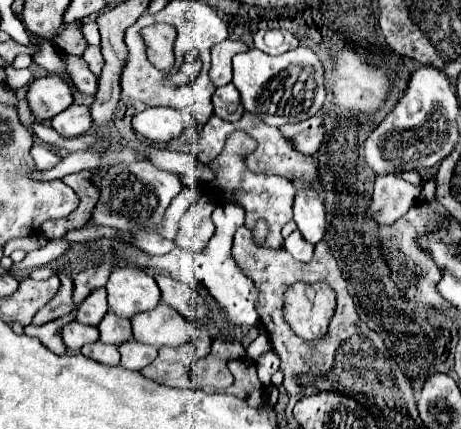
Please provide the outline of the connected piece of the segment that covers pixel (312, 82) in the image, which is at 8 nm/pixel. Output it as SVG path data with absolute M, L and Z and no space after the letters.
M305 45L287 51L279 57L265 55L259 49L249 49L233 59L233 85L241 95L245 111L255 113L271 127L299 123L313 117L325 103L325 67L319 55Z

